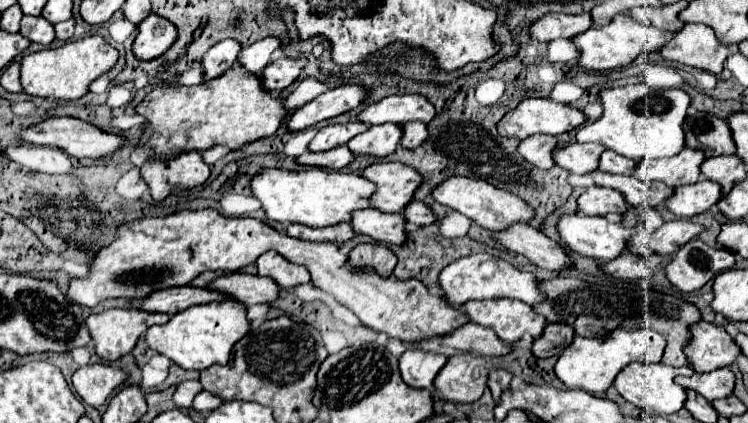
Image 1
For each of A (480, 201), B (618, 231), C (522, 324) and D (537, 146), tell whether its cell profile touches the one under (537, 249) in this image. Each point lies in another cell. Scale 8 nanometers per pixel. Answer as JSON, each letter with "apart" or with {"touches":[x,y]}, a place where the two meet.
{"A":{"touches":[508,226]},"B":{"touches":[563,247]},"C":"apart","D":"apart"}

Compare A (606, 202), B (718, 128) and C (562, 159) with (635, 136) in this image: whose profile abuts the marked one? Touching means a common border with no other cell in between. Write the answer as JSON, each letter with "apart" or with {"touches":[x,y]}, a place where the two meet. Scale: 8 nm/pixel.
{"A":"apart","B":{"touches":[683,129]},"C":{"touches":[592,142]}}

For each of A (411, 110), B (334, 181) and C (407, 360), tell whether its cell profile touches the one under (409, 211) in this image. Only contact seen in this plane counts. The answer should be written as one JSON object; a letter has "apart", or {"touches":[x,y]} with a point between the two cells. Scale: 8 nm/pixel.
{"A":"apart","B":"apart","C":"apart"}

